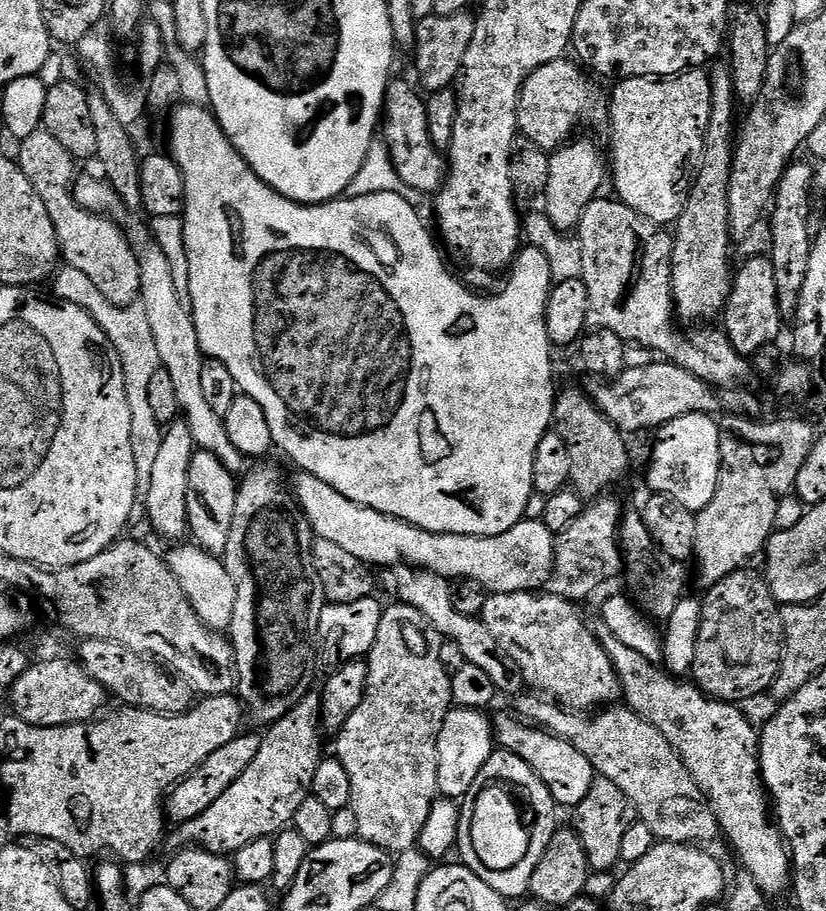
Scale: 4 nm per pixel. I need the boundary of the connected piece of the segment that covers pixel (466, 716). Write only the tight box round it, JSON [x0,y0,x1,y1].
[436,707,494,798]

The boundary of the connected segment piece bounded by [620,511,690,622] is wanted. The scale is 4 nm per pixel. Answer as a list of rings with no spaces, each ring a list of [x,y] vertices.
[[[639,511],[623,513],[620,522],[620,555],[622,568],[628,572],[628,584],[632,587],[631,595],[636,604],[647,616],[656,622],[667,622],[670,614],[678,607],[678,602],[685,595],[684,583],[690,580],[683,563],[667,556],[650,538],[650,530],[646,530],[646,522]]]

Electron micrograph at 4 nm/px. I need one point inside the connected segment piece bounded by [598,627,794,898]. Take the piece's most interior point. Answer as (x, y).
(721, 748)

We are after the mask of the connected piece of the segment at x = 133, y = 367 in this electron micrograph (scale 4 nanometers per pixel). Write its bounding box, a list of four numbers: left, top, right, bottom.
[53,267,164,529]

